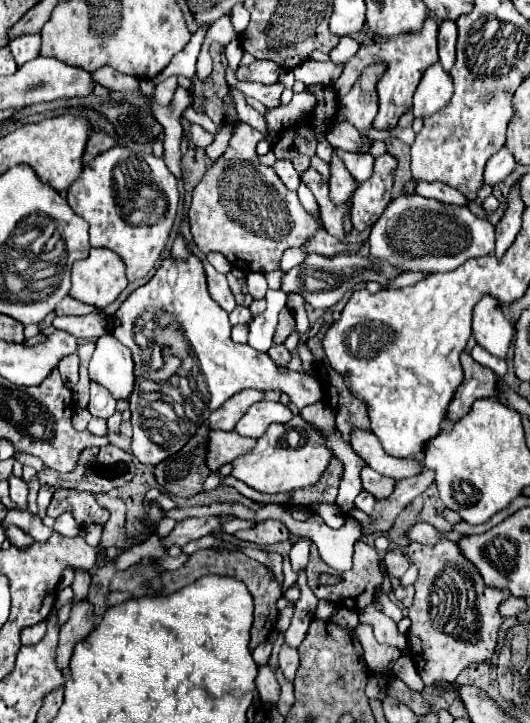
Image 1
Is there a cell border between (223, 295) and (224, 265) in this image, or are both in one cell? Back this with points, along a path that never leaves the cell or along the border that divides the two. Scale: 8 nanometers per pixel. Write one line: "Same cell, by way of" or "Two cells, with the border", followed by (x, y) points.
Two cells, with the border (204, 256), (205, 259), (207, 259), (207, 261), (212, 266), (214, 266), (214, 268), (218, 272), (221, 272), (222, 274), (226, 275)

